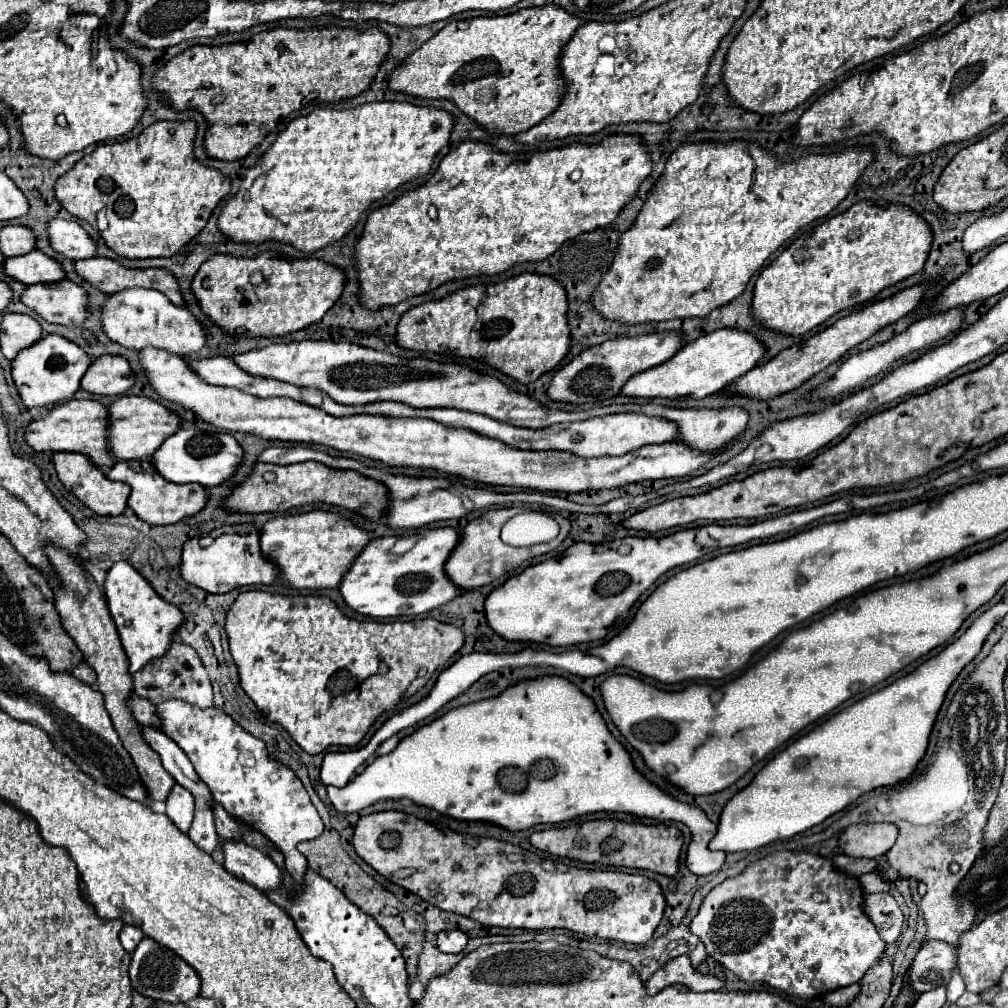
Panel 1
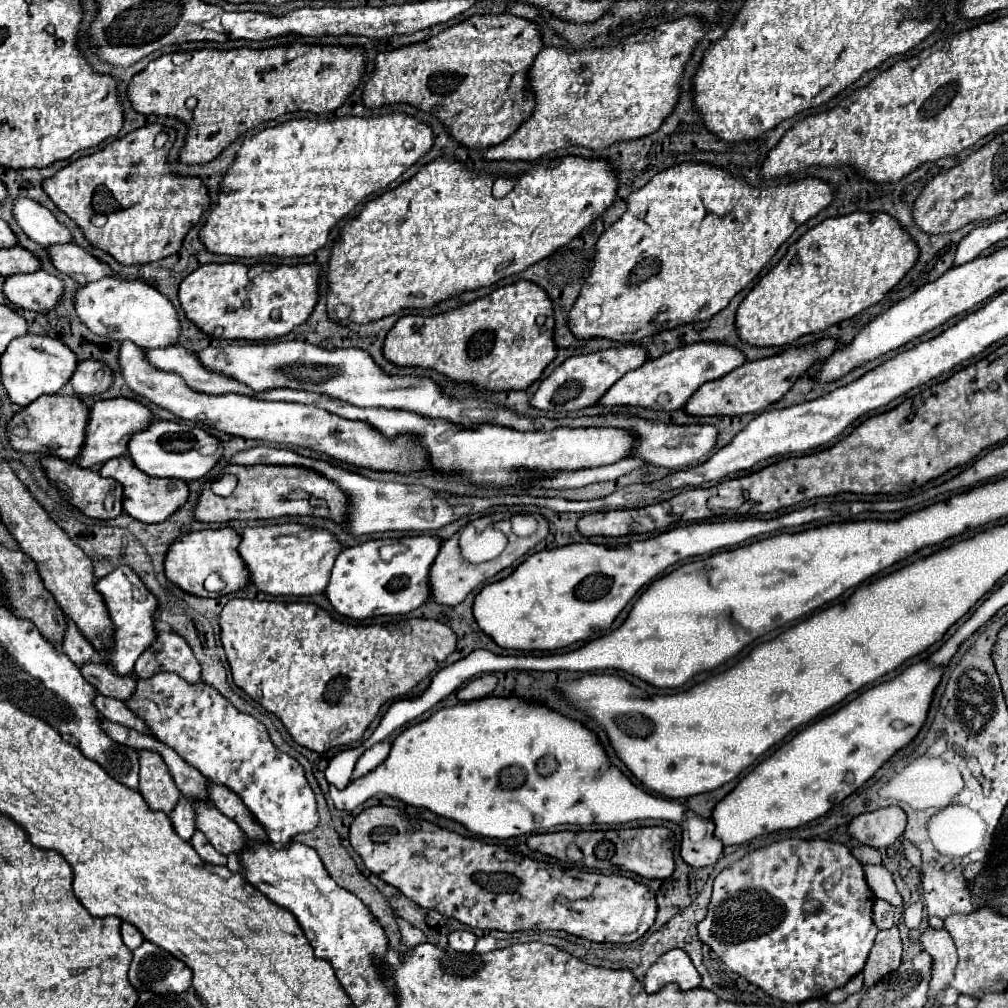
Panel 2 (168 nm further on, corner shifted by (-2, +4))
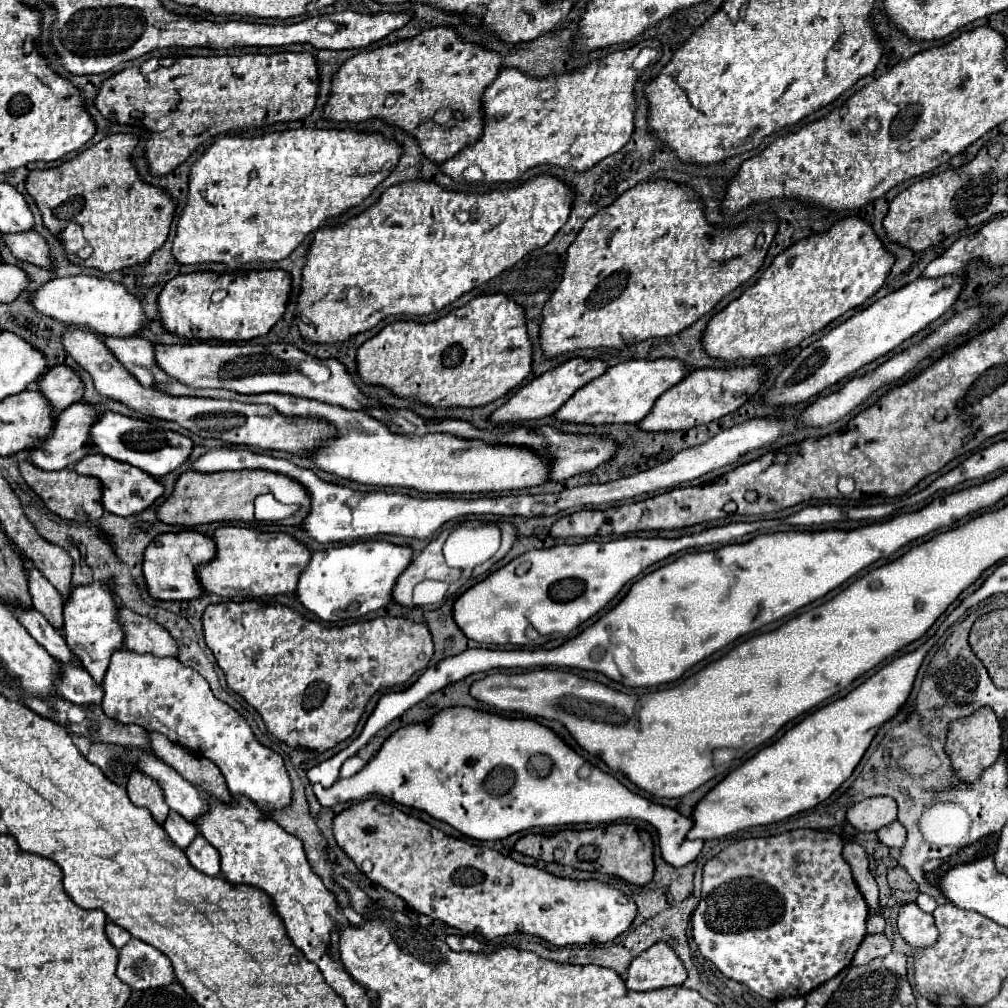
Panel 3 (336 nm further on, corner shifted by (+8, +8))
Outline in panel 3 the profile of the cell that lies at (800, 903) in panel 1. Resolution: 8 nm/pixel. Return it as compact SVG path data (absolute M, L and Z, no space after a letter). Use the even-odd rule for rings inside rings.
M795 829L795 831L787 831L775 837L761 837L761 839L743 839L737 841L733 845L729 845L727 849L723 849L721 853L717 853L715 857L711 857L705 867L703 867L703 891L701 891L701 901L697 905L697 909L693 911L693 939L701 951L701 955L709 961L713 961L717 965L717 969L729 977L735 979L743 985L747 985L751 991L755 991L757 995L771 999L771 1001L779 1001L785 997L803 997L807 993L811 993L815 987L823 985L825 981L833 979L837 973L841 973L851 961L853 955L859 947L859 943L865 937L865 921L867 921L867 903L863 899L863 895L859 893L851 869L845 863L841 851L843 851L843 839L837 833L829 833L829 831L817 831L817 829Z

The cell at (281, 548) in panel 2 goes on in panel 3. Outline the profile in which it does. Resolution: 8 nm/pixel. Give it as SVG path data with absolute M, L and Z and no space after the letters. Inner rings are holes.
M225 525L211 533L215 541L215 559L209 563L201 563L195 573L201 583L201 589L209 595L233 597L233 591L243 593L245 597L265 597L279 593L295 591L295 577L299 577L299 569L307 565L307 557L311 551L295 541L287 533L273 533L269 541L263 541L263 533L257 533L247 527Z

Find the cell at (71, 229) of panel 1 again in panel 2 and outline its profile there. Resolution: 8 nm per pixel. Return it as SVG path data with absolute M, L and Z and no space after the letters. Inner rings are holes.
M19 197L13 205L15 219L19 227L39 245L59 245L59 243L73 243L71 231L57 221L57 217L43 205Z

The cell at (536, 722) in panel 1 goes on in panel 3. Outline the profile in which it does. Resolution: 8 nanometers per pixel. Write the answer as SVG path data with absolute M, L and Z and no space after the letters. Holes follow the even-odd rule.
M451 707L443 709L433 717L433 725L415 723L395 731L377 755L353 777L335 781L329 789L313 785L313 793L323 807L333 807L335 803L361 801L367 795L383 795L401 805L427 811L431 817L449 823L465 837L477 841L499 841L513 833L531 829L531 827L557 827L567 823L611 823L617 819L641 819L651 823L659 833L661 857L673 865L683 867L691 863L703 841L689 841L685 835L691 829L691 819L683 817L671 807L663 807L647 801L645 797L629 791L615 777L597 769L587 779L577 775L579 767L585 765L585 759L567 747L549 727L543 727L527 719L507 719L485 711L475 711L469 707Z

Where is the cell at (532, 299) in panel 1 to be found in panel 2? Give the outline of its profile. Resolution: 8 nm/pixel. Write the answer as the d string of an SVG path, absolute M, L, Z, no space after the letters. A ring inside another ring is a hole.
M517 281L505 287L495 289L489 297L475 299L467 305L461 305L457 309L439 313L439 315L403 315L393 329L387 333L385 339L385 359L395 365L419 365L429 367L435 371L445 373L447 377L455 381L467 381L477 383L481 389L527 389L533 381L537 381L543 373L543 369L555 359L557 347L553 341L555 333L555 319L553 319L553 301L547 297L547 293L533 285L531 281ZM537 317L545 317L543 323L537 321Z

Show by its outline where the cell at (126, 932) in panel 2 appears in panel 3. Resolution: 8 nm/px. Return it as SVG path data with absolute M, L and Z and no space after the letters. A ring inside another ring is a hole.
M111 921L105 925L105 935L107 935L107 939L111 941L111 945L115 949L121 949L131 939L131 935L123 927L119 927L119 925L111 923Z

